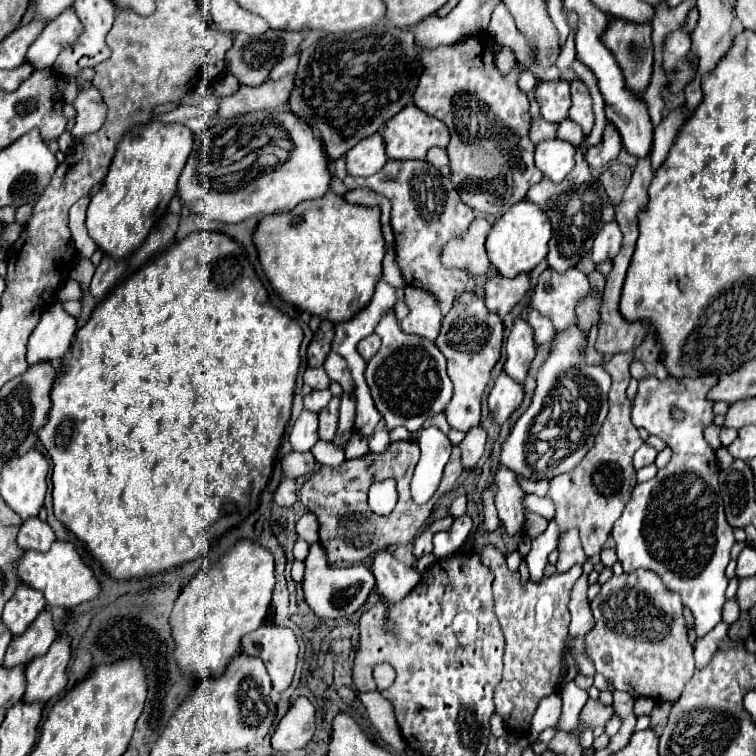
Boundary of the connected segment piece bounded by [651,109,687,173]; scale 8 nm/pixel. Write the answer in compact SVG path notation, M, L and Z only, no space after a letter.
M677 109L673 113L669 113L661 125L655 129L655 145L653 145L653 153L651 153L651 159L653 159L653 173L663 165L671 145L673 145L673 139L677 135L677 129L679 125L687 119L687 113L685 109Z

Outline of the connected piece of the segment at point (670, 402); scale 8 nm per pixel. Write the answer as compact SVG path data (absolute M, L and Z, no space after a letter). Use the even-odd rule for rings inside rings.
M655 375L639 379L639 391L633 407L633 423L645 427L651 435L661 437L667 447L673 451L671 461L667 467L659 469L659 473L633 489L631 499L627 507L623 509L621 517L613 525L613 539L617 543L617 559L623 563L625 571L635 569L649 569L659 575L659 579L669 587L669 591L681 595L683 607L691 609L693 613L693 629L689 629L691 641L699 641L705 637L719 621L721 611L725 605L725 589L727 589L727 575L725 567L729 563L729 551L735 545L733 529L725 521L725 507L719 493L717 475L719 469L715 465L715 451L709 447L709 443L703 437L703 429L709 427L715 419L713 413L713 401L707 399L709 389L717 383L717 375L703 375L703 377L667 377L665 381L659 381ZM671 407L679 407L685 411L685 417L681 421L671 419Z

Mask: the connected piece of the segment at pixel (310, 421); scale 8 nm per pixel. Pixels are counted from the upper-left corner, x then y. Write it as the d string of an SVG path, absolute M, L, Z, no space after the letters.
M303 411L293 425L289 435L293 451L309 451L317 441L317 415L311 411Z

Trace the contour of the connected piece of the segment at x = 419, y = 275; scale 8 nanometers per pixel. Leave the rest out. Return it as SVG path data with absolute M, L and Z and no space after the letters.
M387 161L387 165L377 175L345 177L343 183L349 191L369 187L371 191L381 193L391 201L395 255L403 281L437 297L437 305L445 317L457 301L457 295L467 291L469 275L463 271L445 269L441 263L441 251L449 239L461 239L461 235L465 235L469 229L469 223L475 219L473 209L461 203L451 179L443 177L441 171L429 161Z

